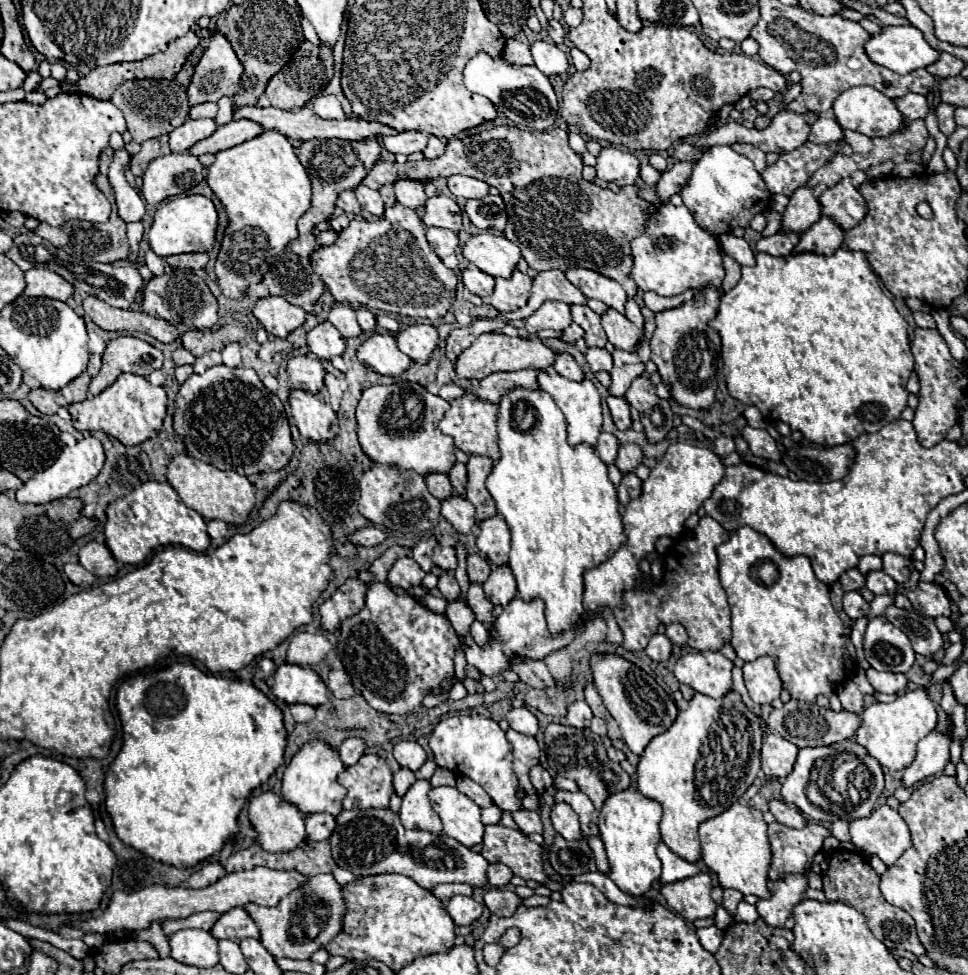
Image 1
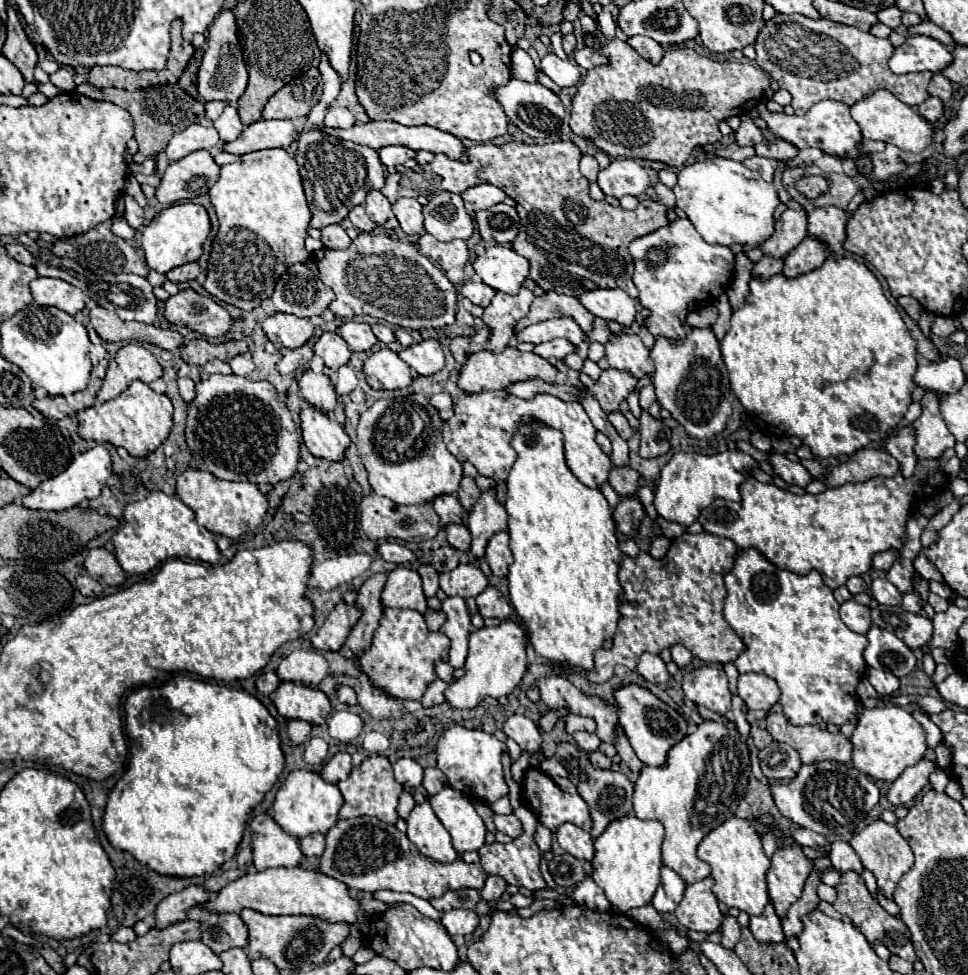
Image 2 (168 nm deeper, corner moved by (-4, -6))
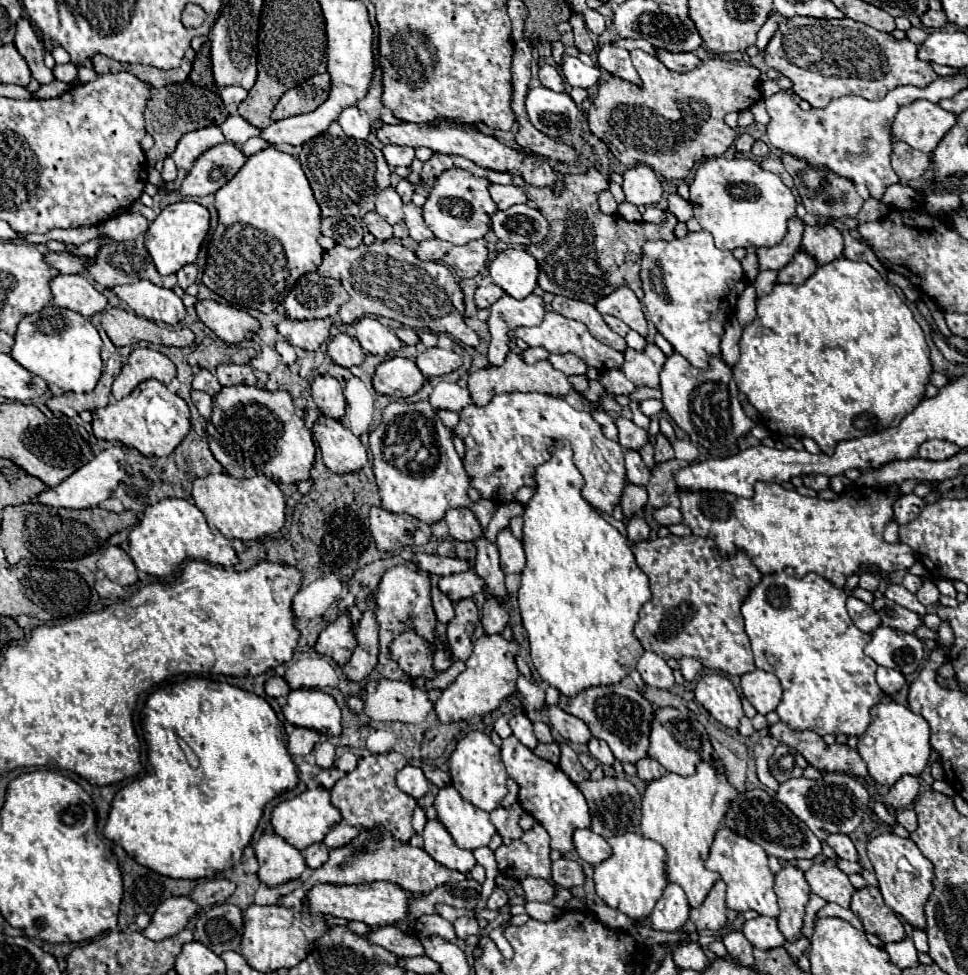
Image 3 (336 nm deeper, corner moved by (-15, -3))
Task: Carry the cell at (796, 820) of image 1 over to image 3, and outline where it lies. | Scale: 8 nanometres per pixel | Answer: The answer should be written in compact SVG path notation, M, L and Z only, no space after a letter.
M829 835L829 837L825 839L825 843L837 853L837 857L849 859L849 861L857 861L855 845L851 843L851 839L849 839L847 835Z

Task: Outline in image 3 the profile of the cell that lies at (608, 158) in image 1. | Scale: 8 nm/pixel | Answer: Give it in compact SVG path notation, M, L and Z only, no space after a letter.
M633 165L623 173L623 193L625 199L633 205L651 205L657 203L663 195L661 181L655 171L647 165Z

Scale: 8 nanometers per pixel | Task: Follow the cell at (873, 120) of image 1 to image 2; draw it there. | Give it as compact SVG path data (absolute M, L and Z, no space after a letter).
M878 90L876 94L872 94L872 98L866 98L864 102L856 102L852 106L852 118L862 128L864 138L882 140L906 152L922 152L932 142L934 136L934 126L928 120L924 120L916 108L900 102L888 90Z

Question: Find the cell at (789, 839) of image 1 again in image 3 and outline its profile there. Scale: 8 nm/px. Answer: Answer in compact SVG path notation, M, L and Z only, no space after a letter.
M787 863L775 875L775 893L777 893L777 903L781 907L779 929L787 941L793 941L801 933L805 905L811 895L805 873L797 869L793 863Z

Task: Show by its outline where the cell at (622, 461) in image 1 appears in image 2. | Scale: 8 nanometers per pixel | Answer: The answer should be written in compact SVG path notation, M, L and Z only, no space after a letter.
M630 466L612 468L612 472L610 472L610 486L614 488L614 492L620 498L632 496L638 488L638 482L640 482L640 474L636 470L632 470Z

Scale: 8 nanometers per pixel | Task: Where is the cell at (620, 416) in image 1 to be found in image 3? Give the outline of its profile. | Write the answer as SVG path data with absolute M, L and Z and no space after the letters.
M617 417L615 425L619 429L619 445L623 449L641 449L647 443L647 431L637 427L631 419L627 417Z

